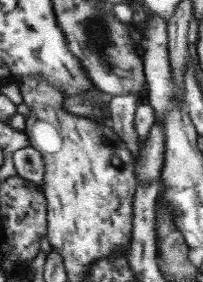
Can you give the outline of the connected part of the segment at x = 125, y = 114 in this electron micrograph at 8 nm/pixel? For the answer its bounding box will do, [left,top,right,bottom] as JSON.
[108,95,140,159]

